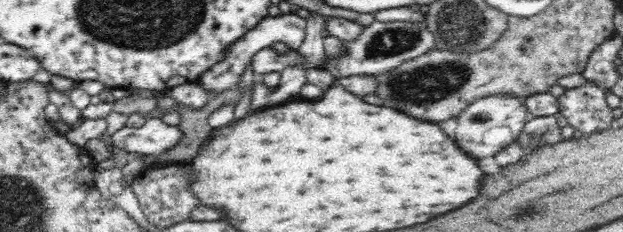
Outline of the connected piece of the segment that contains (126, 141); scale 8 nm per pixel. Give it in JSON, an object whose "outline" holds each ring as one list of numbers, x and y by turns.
{"outline":[[148,119,140,128,128,126,112,134,110,141,127,153,162,154,178,144,180,129,168,126,162,119]]}

